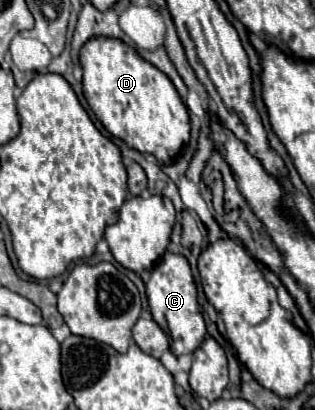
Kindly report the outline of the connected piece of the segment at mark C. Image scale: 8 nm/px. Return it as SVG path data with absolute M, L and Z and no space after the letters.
M167 251L155 263L151 277L147 281L147 301L151 307L153 319L169 337L169 349L173 355L177 357L189 355L201 345L207 329L201 315L201 307L197 303L197 287L193 281L193 273L191 273L189 261L183 255L175 255Z

